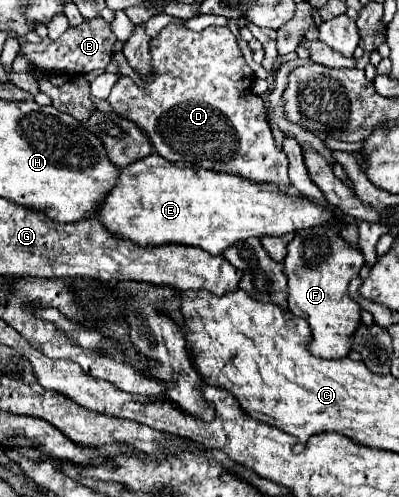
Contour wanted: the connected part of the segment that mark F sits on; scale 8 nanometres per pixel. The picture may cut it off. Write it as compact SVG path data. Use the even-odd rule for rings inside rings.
M310 227L294 235L266 237L262 247L276 261L282 261L284 255L284 273L288 277L288 305L290 311L298 317L304 317L312 329L310 351L316 357L346 357L350 351L350 335L360 323L360 305L350 299L348 285L360 273L364 257L358 249L348 245L334 227ZM288 245L288 253L286 253Z

